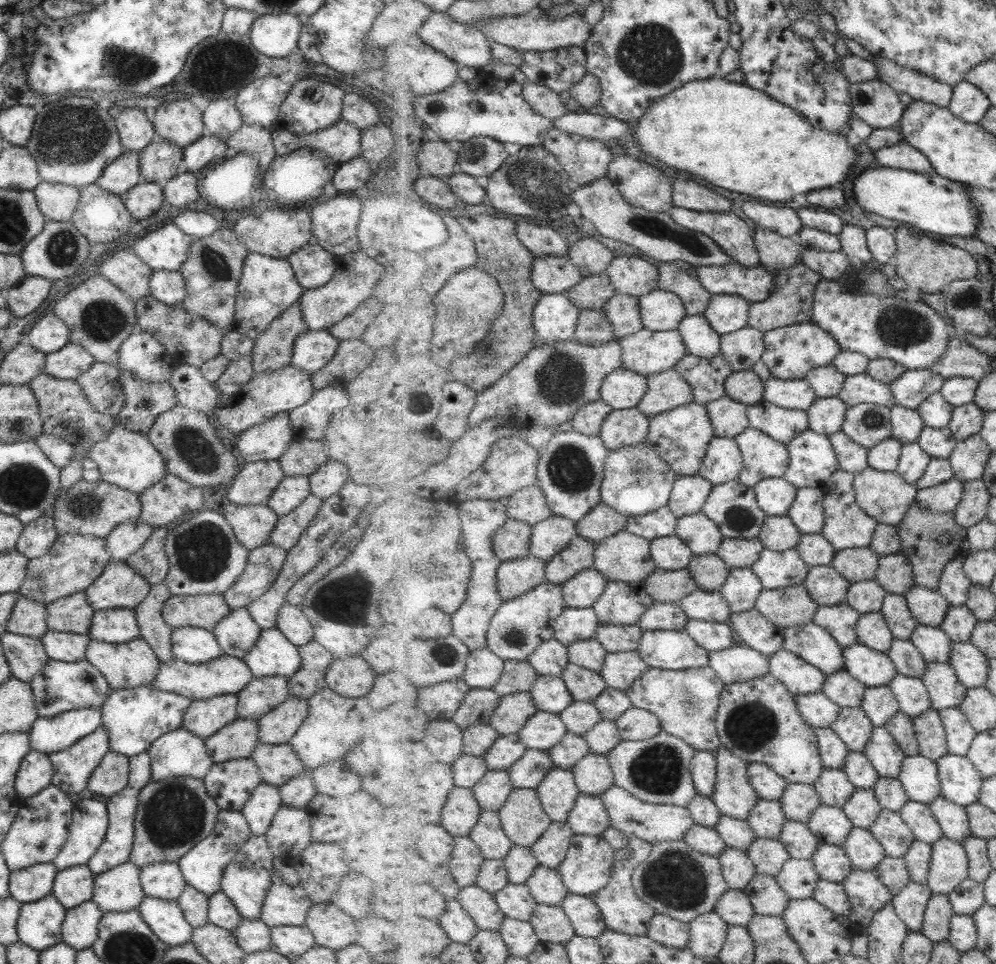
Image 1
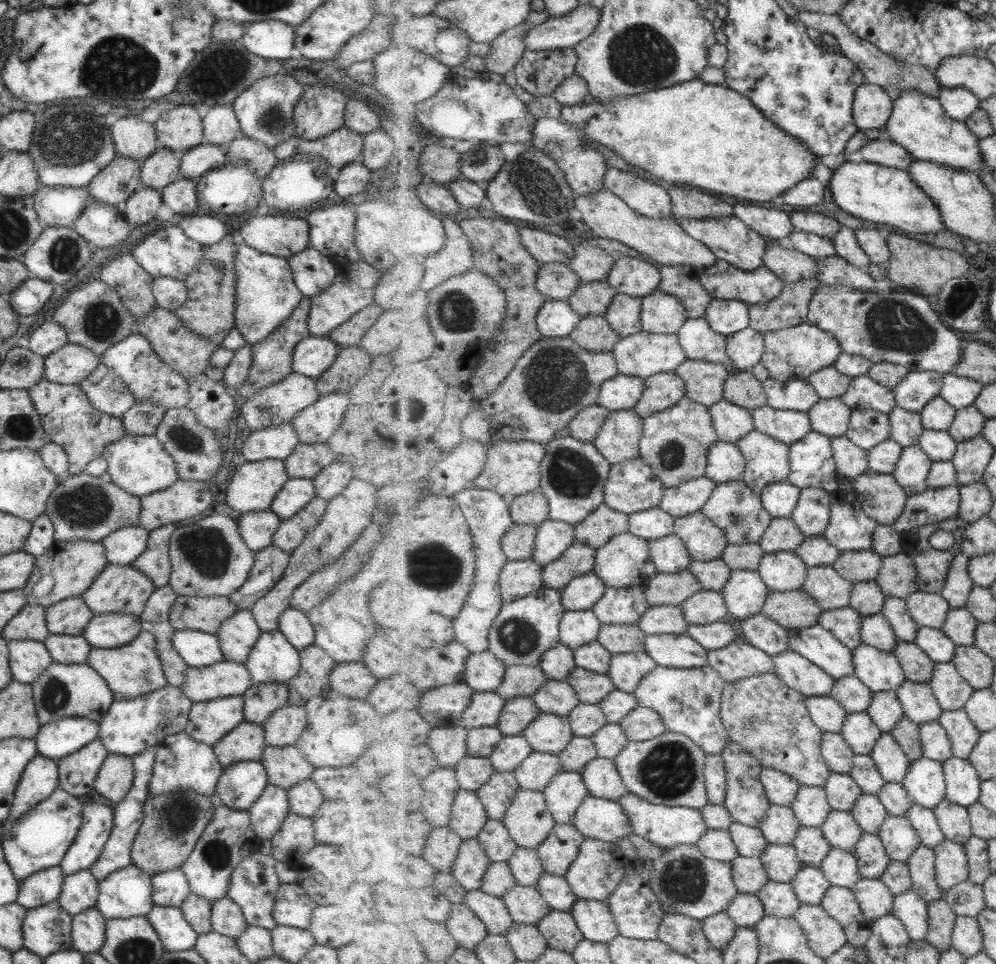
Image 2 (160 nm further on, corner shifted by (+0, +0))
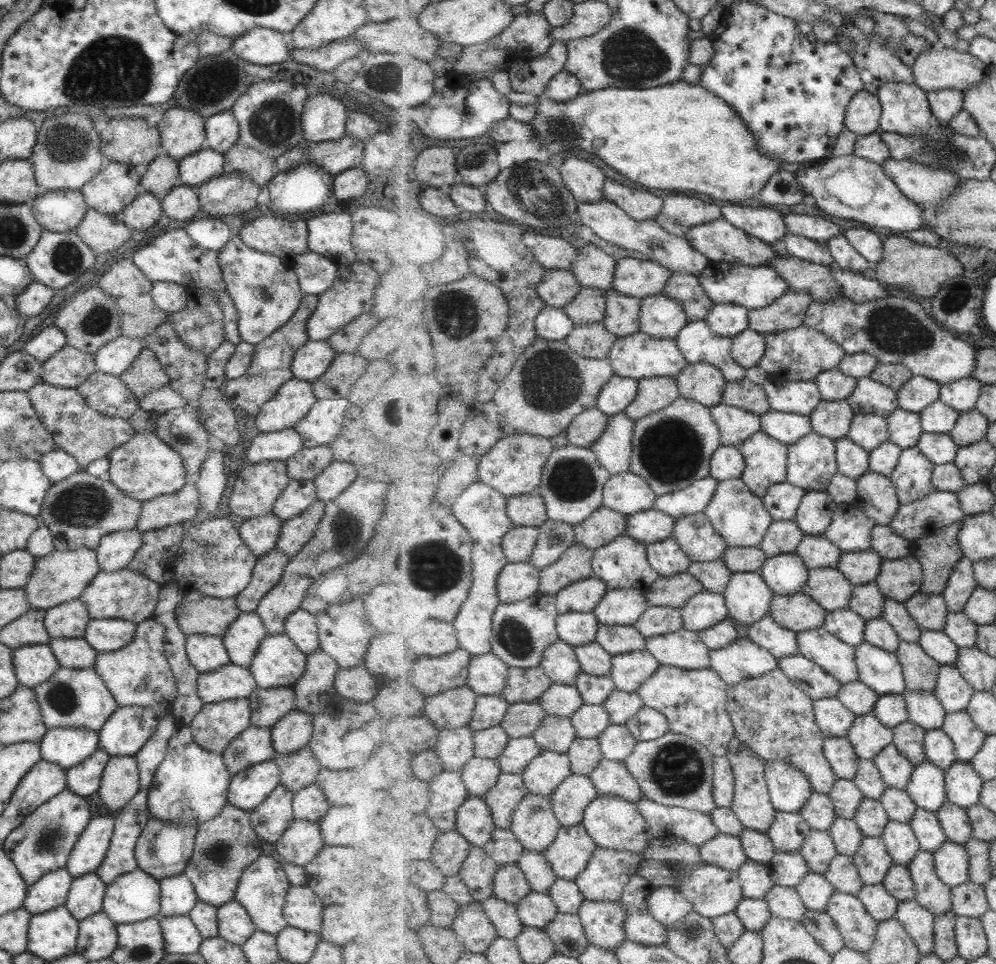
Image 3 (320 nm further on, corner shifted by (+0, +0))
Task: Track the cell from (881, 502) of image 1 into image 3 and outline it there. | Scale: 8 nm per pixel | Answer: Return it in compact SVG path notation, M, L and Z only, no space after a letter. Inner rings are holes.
M869 471L857 480L862 512L877 525L890 525L901 506L891 478Z

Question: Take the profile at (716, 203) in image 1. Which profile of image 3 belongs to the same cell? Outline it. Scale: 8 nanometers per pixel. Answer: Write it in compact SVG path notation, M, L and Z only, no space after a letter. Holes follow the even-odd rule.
M665 194L664 207L654 219L675 236L683 237L700 224L720 219L722 207L699 198L680 194Z

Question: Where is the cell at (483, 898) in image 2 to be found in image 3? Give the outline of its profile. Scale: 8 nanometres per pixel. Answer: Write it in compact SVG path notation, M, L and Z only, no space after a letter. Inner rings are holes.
M492 897L481 900L482 909L488 914L492 924L496 926L499 936L505 939L517 939L523 931L524 922L521 921L516 905L509 901Z

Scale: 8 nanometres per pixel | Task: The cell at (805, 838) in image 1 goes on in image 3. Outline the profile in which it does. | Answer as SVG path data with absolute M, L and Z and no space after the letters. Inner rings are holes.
M812 829L799 852L808 861L811 871L824 875L829 870L832 860L837 856L838 850L829 831Z

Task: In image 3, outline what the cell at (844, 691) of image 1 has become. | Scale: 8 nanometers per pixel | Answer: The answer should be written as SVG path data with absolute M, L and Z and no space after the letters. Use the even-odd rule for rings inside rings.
M855 680L843 684L836 696L851 712L858 716L873 713L880 694L875 692L868 684Z

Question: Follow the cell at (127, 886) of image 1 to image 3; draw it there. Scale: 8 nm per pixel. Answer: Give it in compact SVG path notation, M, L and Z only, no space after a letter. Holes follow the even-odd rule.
M137 869L106 884L101 912L117 926L156 917L159 906L158 880Z

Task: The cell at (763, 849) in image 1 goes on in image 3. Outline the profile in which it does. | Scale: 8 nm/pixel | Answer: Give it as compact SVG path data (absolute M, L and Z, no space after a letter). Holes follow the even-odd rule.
M799 851L781 852L766 864L774 884L796 887L810 873L808 861Z

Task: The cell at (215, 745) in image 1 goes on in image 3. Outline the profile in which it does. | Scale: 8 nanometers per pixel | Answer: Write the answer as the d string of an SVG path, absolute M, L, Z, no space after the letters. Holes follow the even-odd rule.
M250 725L240 732L220 755L231 776L249 768L251 764L268 761L275 755L270 728Z

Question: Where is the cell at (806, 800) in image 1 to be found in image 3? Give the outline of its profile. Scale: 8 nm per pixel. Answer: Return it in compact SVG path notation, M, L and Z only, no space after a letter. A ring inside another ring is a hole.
M814 789L800 813L812 829L820 831L829 831L838 817L831 796Z

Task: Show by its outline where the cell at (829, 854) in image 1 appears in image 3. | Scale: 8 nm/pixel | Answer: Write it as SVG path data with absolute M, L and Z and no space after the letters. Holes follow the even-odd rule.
M839 852L824 875L836 890L855 896L858 896L859 891L865 885L864 880L860 877L854 856L847 856Z

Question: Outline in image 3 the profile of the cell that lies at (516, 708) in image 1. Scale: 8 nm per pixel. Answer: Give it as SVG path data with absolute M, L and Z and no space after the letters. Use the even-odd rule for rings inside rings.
M539 702L513 703L501 727L511 738L532 737L547 715Z

